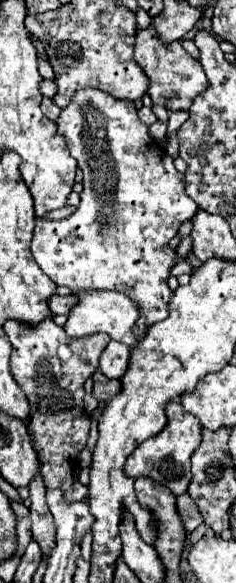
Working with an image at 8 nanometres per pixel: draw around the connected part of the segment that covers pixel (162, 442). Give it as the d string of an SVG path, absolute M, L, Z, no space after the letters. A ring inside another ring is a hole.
M179 400L169 402L167 416L169 424L163 428L163 432L139 444L129 456L129 476L149 476L151 480L161 482L165 488L169 488L175 496L181 496L187 492L187 486L191 482L191 454L201 442L201 422L197 422L193 414L185 412Z

